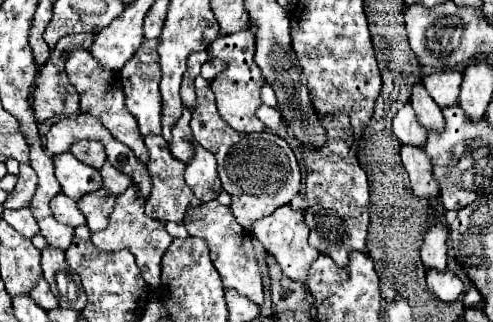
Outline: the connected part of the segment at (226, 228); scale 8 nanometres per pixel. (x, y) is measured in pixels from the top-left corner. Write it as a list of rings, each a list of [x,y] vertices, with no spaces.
[[[217,200],[201,204],[197,208],[187,208],[183,224],[187,228],[187,232],[191,236],[199,236],[205,238],[209,248],[211,248],[211,260],[213,266],[217,268],[221,280],[223,280],[223,288],[233,288],[237,292],[241,292],[243,296],[247,296],[251,302],[255,304],[263,304],[263,282],[261,282],[261,272],[257,266],[257,260],[253,256],[253,246],[251,246],[251,234],[245,232],[229,206],[221,206]]]

